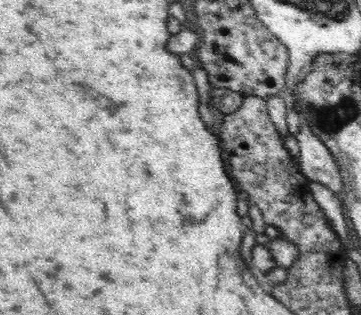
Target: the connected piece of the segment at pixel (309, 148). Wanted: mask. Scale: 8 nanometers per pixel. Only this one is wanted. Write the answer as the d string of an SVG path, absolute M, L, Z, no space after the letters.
M302 127L297 144L300 145L298 163L302 173L310 181L321 183L337 194L342 189L342 176L325 142L313 130Z

